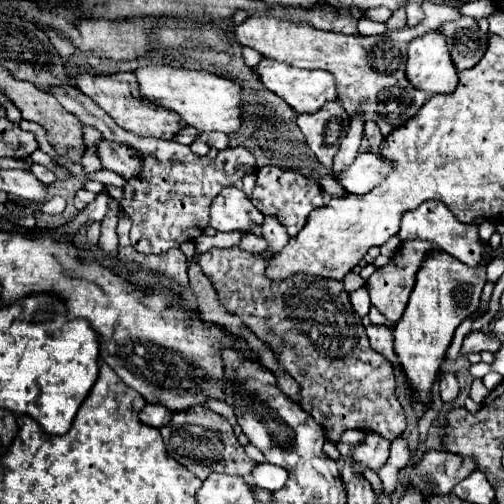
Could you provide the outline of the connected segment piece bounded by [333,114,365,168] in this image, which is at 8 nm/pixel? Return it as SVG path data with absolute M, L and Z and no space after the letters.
M359 114L351 116L347 136L341 140L341 146L339 146L339 150L337 150L333 168L347 168L347 166L351 166L351 162L357 158L357 154L359 154L359 144L361 144L361 138L363 138L363 124L365 124L365 120L363 120Z

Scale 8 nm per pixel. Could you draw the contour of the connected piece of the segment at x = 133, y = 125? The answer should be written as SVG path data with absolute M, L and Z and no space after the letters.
M119 72L113 76L79 76L75 80L77 88L87 94L99 108L103 108L117 126L121 126L127 132L133 132L137 136L153 136L153 138L161 138L161 140L173 140L173 136L177 132L181 132L183 128L187 128L187 124L175 116L175 112L167 112L165 108L159 108L157 104L151 104L149 100L145 100L139 92L139 84L135 74L129 72Z

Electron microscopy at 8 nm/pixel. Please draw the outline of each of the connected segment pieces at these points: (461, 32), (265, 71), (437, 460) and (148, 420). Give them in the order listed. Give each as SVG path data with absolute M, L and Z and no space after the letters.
M469 16L441 24L439 32L447 38L451 60L459 72L473 68L487 50L487 36L479 32L477 20Z
M263 58L257 68L261 76L261 82L265 84L267 90L275 92L281 96L297 114L313 114L317 112L325 102L337 100L337 90L335 90L335 78L329 72L323 70L301 70L295 66L289 66L285 62L277 62L271 58Z
M427 452L413 468L403 468L399 472L399 480L403 484L415 484L419 490L449 494L453 486L475 468L475 458L451 452Z
M147 404L141 412L139 412L139 420L147 426L153 426L153 428L161 428L165 424L169 424L173 412L167 410L163 404Z

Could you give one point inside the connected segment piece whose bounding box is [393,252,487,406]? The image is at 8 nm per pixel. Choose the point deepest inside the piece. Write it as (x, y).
(446, 292)

